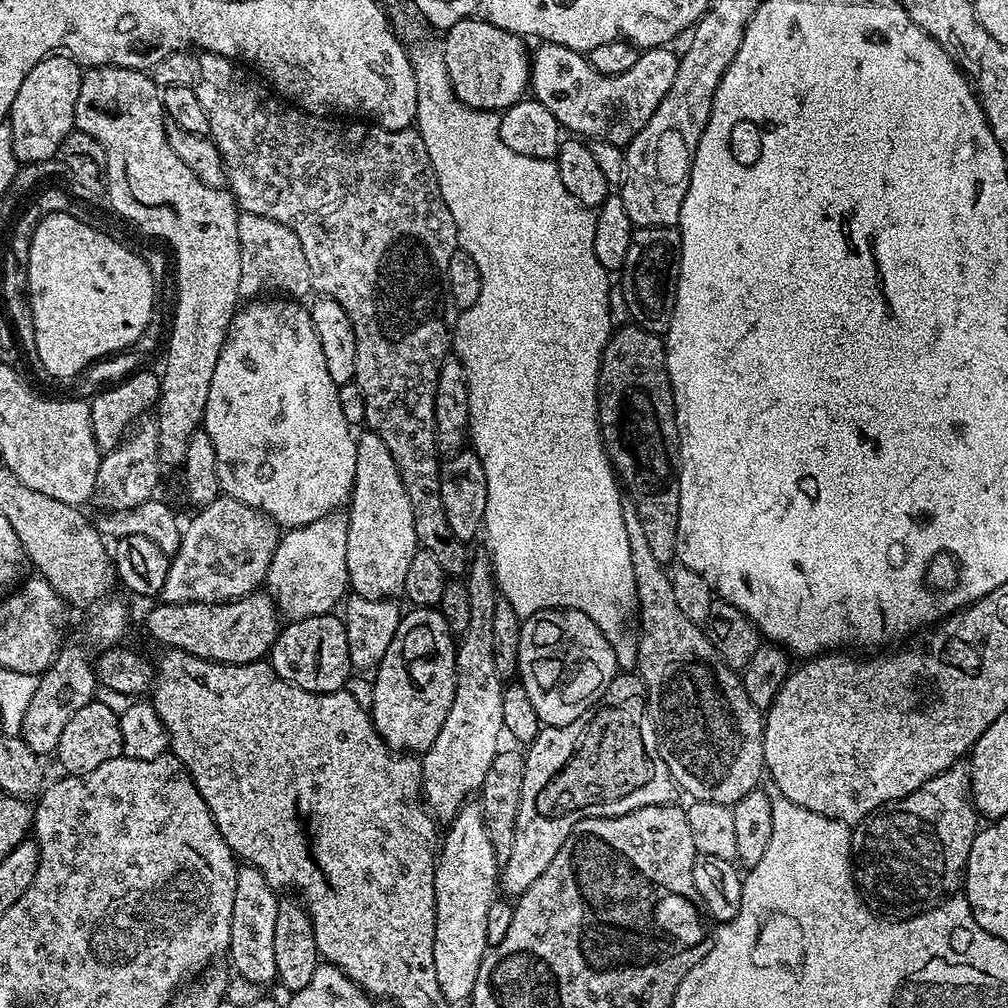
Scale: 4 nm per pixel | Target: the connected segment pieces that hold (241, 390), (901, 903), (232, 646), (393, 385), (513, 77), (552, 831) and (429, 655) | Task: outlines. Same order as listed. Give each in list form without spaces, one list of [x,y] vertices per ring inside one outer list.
[[[256,298],[237,311],[228,328],[214,378],[202,431],[210,434],[216,455],[216,473],[223,495],[257,508],[281,529],[300,528],[349,503],[356,477],[356,436],[342,418],[337,384],[326,370],[322,342],[314,334],[312,313],[292,298]]]
[[[964,762],[951,764],[918,790],[901,800],[876,808],[852,828],[852,879],[869,908],[894,920],[908,920],[936,907],[961,887],[970,846],[978,831],[978,813],[972,802],[972,773]]]
[[[260,590],[242,596],[239,600],[229,600],[227,604],[157,604],[157,608],[148,612],[148,632],[158,643],[189,652],[203,660],[217,660],[223,664],[249,664],[265,659],[271,653],[272,644],[282,627],[276,603],[271,596]]]
[[[204,52],[197,57],[197,80],[194,84],[196,97],[202,105],[202,110],[206,112],[209,137],[220,152],[222,170],[229,192],[235,196],[236,207],[240,212],[274,218],[282,222],[282,226],[294,230],[298,242],[302,242],[302,254],[306,254],[306,262],[310,265],[313,289],[320,296],[328,296],[334,302],[338,302],[338,306],[342,306],[342,310],[350,314],[350,322],[354,326],[354,338],[358,342],[354,382],[362,390],[366,402],[364,424],[367,431],[378,434],[378,438],[386,442],[390,458],[394,458],[394,466],[398,466],[402,486],[406,486],[406,498],[410,498],[410,510],[414,510],[414,530],[419,547],[425,552],[434,554],[434,558],[438,558],[438,566],[442,566],[442,570],[449,577],[463,577],[470,563],[470,556],[469,553],[464,553],[465,541],[454,538],[450,522],[446,522],[446,510],[442,510],[441,461],[435,460],[438,445],[434,422],[434,394],[438,374],[442,362],[449,359],[452,343],[454,308],[452,296],[448,292],[448,271],[450,258],[458,250],[458,241],[454,214],[450,214],[440,193],[436,171],[430,162],[430,154],[426,154],[426,142],[422,142],[420,133],[415,127],[386,130],[371,122],[349,122],[344,118],[318,116],[305,112],[295,105],[284,103],[265,83],[259,79],[256,79],[257,81],[252,79],[247,72],[249,71],[239,63],[212,52]]]
[[[485,20],[454,22],[442,36],[444,65],[454,94],[468,108],[494,113],[525,99],[530,88],[530,48],[524,44],[513,32],[490,26]]]
[[[617,674],[610,686],[586,714],[574,718],[561,728],[541,727],[536,740],[529,743],[524,757],[522,798],[518,802],[518,818],[514,826],[514,847],[510,862],[503,864],[498,888],[505,897],[519,898],[534,886],[534,878],[554,862],[554,854],[578,826],[578,822],[595,816],[621,816],[651,804],[666,804],[673,799],[674,781],[656,743],[656,731],[648,716],[648,695],[639,675]]]
[[[413,607],[408,611],[401,615],[400,625],[394,634],[394,642],[390,642],[390,650],[386,650],[375,669],[376,681],[372,684],[370,715],[373,726],[378,730],[380,737],[388,743],[389,748],[423,754],[430,746],[434,746],[434,738],[438,738],[438,730],[442,730],[442,722],[446,722],[446,714],[450,714],[450,706],[454,702],[456,644],[454,634],[439,610]]]

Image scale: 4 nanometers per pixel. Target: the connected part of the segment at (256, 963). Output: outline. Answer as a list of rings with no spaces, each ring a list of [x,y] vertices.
[[[240,866],[234,882],[234,914],[230,918],[230,942],[227,955],[232,956],[236,972],[252,984],[268,984],[276,980],[274,966],[274,922],[278,919],[277,889],[271,888],[256,868]]]

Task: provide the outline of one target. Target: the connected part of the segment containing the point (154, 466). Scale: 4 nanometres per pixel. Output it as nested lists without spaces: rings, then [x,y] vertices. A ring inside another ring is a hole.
[[[144,418],[135,425],[131,434],[125,435],[118,447],[101,455],[96,486],[99,495],[104,495],[109,509],[133,508],[153,499],[155,492],[152,491],[160,484],[160,472],[162,465],[158,454],[156,422],[155,419]]]

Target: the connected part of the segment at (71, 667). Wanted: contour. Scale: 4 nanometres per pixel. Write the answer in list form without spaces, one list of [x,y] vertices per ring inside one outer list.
[[[80,644],[61,647],[52,659],[52,665],[37,679],[34,698],[30,698],[30,706],[26,706],[26,714],[22,718],[20,737],[41,758],[51,757],[58,746],[58,738],[62,738],[62,730],[66,730],[66,722],[82,710],[82,706],[92,703],[98,692],[98,681],[93,657]]]

